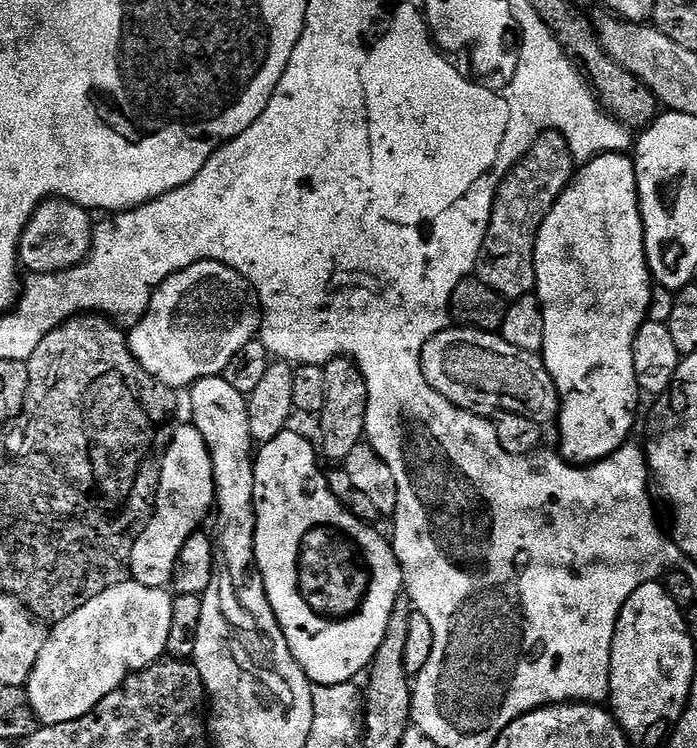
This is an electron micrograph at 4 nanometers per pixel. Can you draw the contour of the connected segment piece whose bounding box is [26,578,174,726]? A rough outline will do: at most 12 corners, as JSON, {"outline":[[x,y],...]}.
{"outline":[[129,578],[51,625],[37,721],[82,718],[168,650],[173,593]]}

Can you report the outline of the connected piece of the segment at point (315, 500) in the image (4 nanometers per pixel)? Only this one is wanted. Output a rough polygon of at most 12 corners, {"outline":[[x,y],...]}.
{"outline":[[293,430],[255,453],[256,568],[313,685],[371,664],[404,575]]}

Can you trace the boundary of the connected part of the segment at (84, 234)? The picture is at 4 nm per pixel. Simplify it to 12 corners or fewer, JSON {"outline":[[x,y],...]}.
{"outline":[[45,200],[20,239],[32,274],[65,272],[92,248],[89,209]]}

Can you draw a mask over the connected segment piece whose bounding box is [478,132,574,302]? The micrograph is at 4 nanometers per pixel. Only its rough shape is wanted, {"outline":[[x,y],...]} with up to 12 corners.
{"outline":[[543,132],[496,192],[478,278],[505,301],[536,290],[536,235],[572,182]]}

